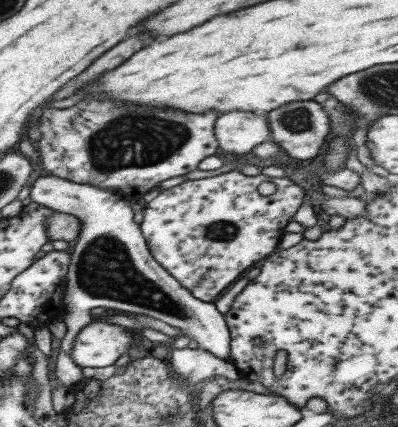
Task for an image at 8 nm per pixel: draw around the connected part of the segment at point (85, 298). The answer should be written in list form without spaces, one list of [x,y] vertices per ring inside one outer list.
[[[47,173],[37,178],[31,188],[29,196],[32,201],[56,212],[73,215],[81,221],[68,274],[66,300],[68,313],[62,315],[67,324],[67,334],[60,341],[60,351],[65,352],[69,357],[72,356],[75,337],[78,336],[79,330],[93,319],[93,316],[89,315],[91,308],[106,310],[111,308],[161,320],[173,328],[178,328],[180,334],[187,336],[189,340],[197,342],[196,348],[209,351],[209,354],[215,355],[215,358],[230,360],[230,336],[223,315],[217,312],[213,303],[197,300],[151,256],[140,226],[133,221],[134,211],[128,200],[109,189],[71,182]]]

